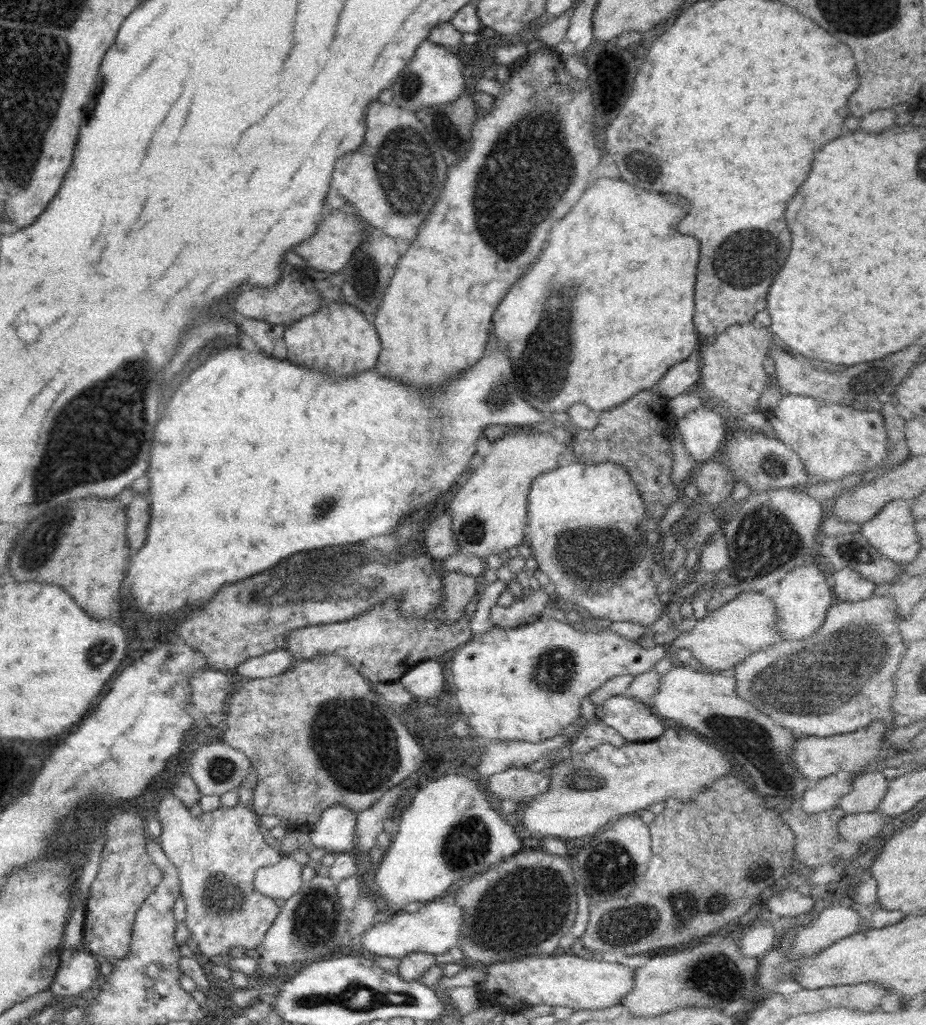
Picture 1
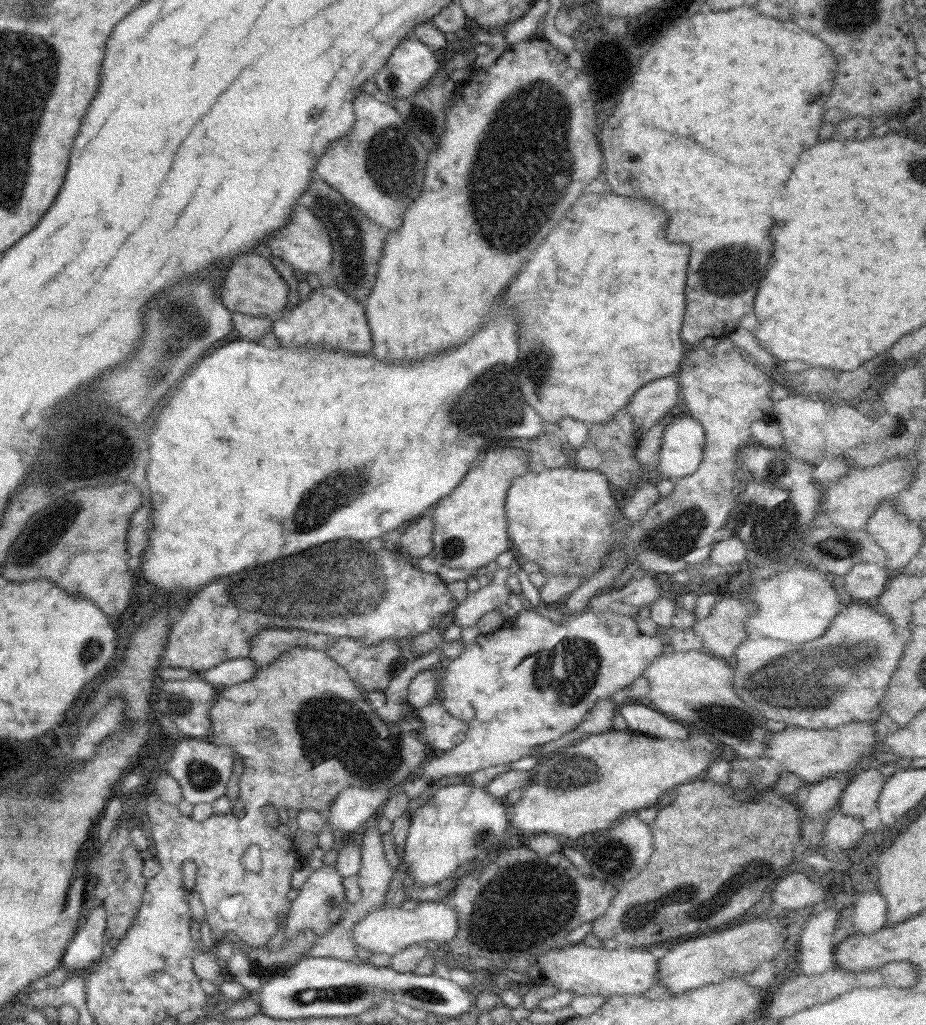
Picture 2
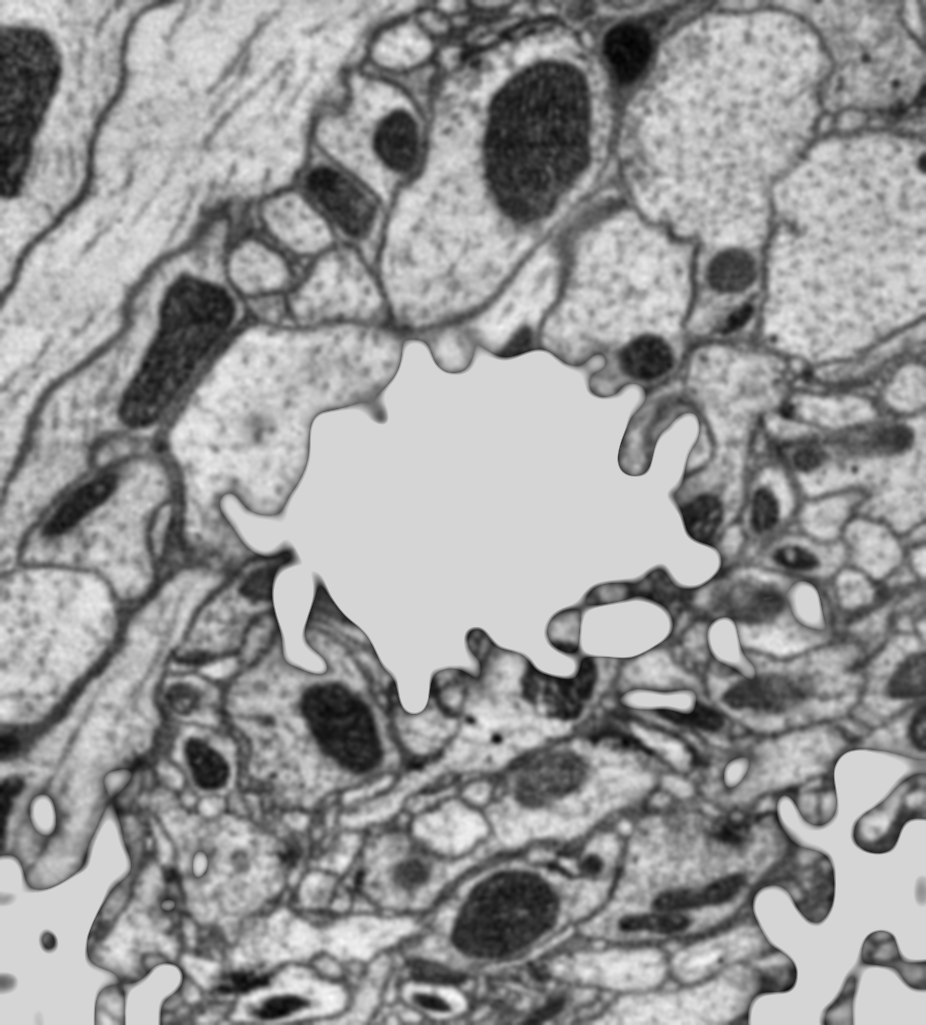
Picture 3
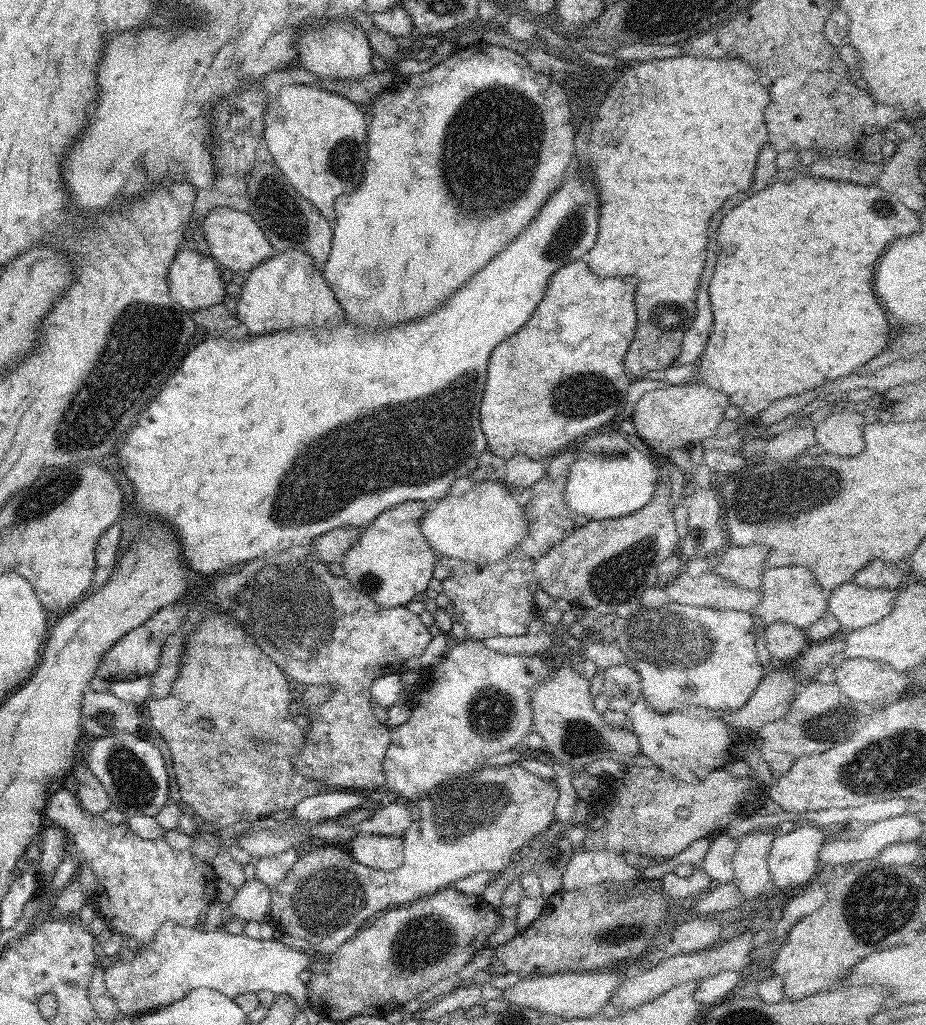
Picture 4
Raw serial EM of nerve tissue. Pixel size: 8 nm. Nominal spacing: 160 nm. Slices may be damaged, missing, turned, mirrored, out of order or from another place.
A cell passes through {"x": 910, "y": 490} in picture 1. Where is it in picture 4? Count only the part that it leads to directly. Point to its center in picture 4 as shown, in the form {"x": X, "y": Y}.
{"x": 744, "y": 566}

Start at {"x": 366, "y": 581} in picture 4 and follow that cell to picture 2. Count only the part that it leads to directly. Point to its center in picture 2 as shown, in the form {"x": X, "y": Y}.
{"x": 471, "y": 526}

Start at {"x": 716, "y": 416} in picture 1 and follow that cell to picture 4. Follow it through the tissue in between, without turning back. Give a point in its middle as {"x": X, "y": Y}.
{"x": 611, "y": 480}

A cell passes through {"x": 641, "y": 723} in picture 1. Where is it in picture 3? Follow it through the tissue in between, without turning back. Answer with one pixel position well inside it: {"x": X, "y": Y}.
{"x": 673, "y": 751}

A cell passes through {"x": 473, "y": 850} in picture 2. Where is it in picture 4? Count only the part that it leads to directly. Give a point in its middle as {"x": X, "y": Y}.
{"x": 382, "y": 852}

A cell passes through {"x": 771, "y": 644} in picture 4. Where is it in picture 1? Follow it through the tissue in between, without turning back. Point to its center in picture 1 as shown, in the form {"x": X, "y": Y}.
{"x": 850, "y": 586}

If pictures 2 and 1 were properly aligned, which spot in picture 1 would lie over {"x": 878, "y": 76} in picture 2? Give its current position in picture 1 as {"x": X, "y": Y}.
{"x": 888, "y": 70}

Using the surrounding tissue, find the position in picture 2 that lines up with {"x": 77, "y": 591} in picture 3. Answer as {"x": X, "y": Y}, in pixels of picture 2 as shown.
{"x": 67, "y": 597}

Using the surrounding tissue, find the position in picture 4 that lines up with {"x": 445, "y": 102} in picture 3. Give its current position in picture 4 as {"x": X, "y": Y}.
{"x": 397, "y": 132}

